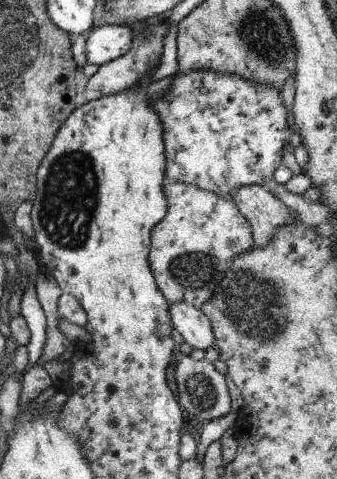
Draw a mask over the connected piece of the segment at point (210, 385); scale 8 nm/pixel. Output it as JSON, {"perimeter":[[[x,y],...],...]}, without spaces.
{"perimeter":[[[185,355],[180,358],[176,366],[176,380],[178,383],[178,394],[180,406],[184,407],[192,421],[204,422],[222,418],[230,412],[230,394],[226,388],[226,378],[221,372],[216,372],[215,366],[206,360],[195,360]]]}

